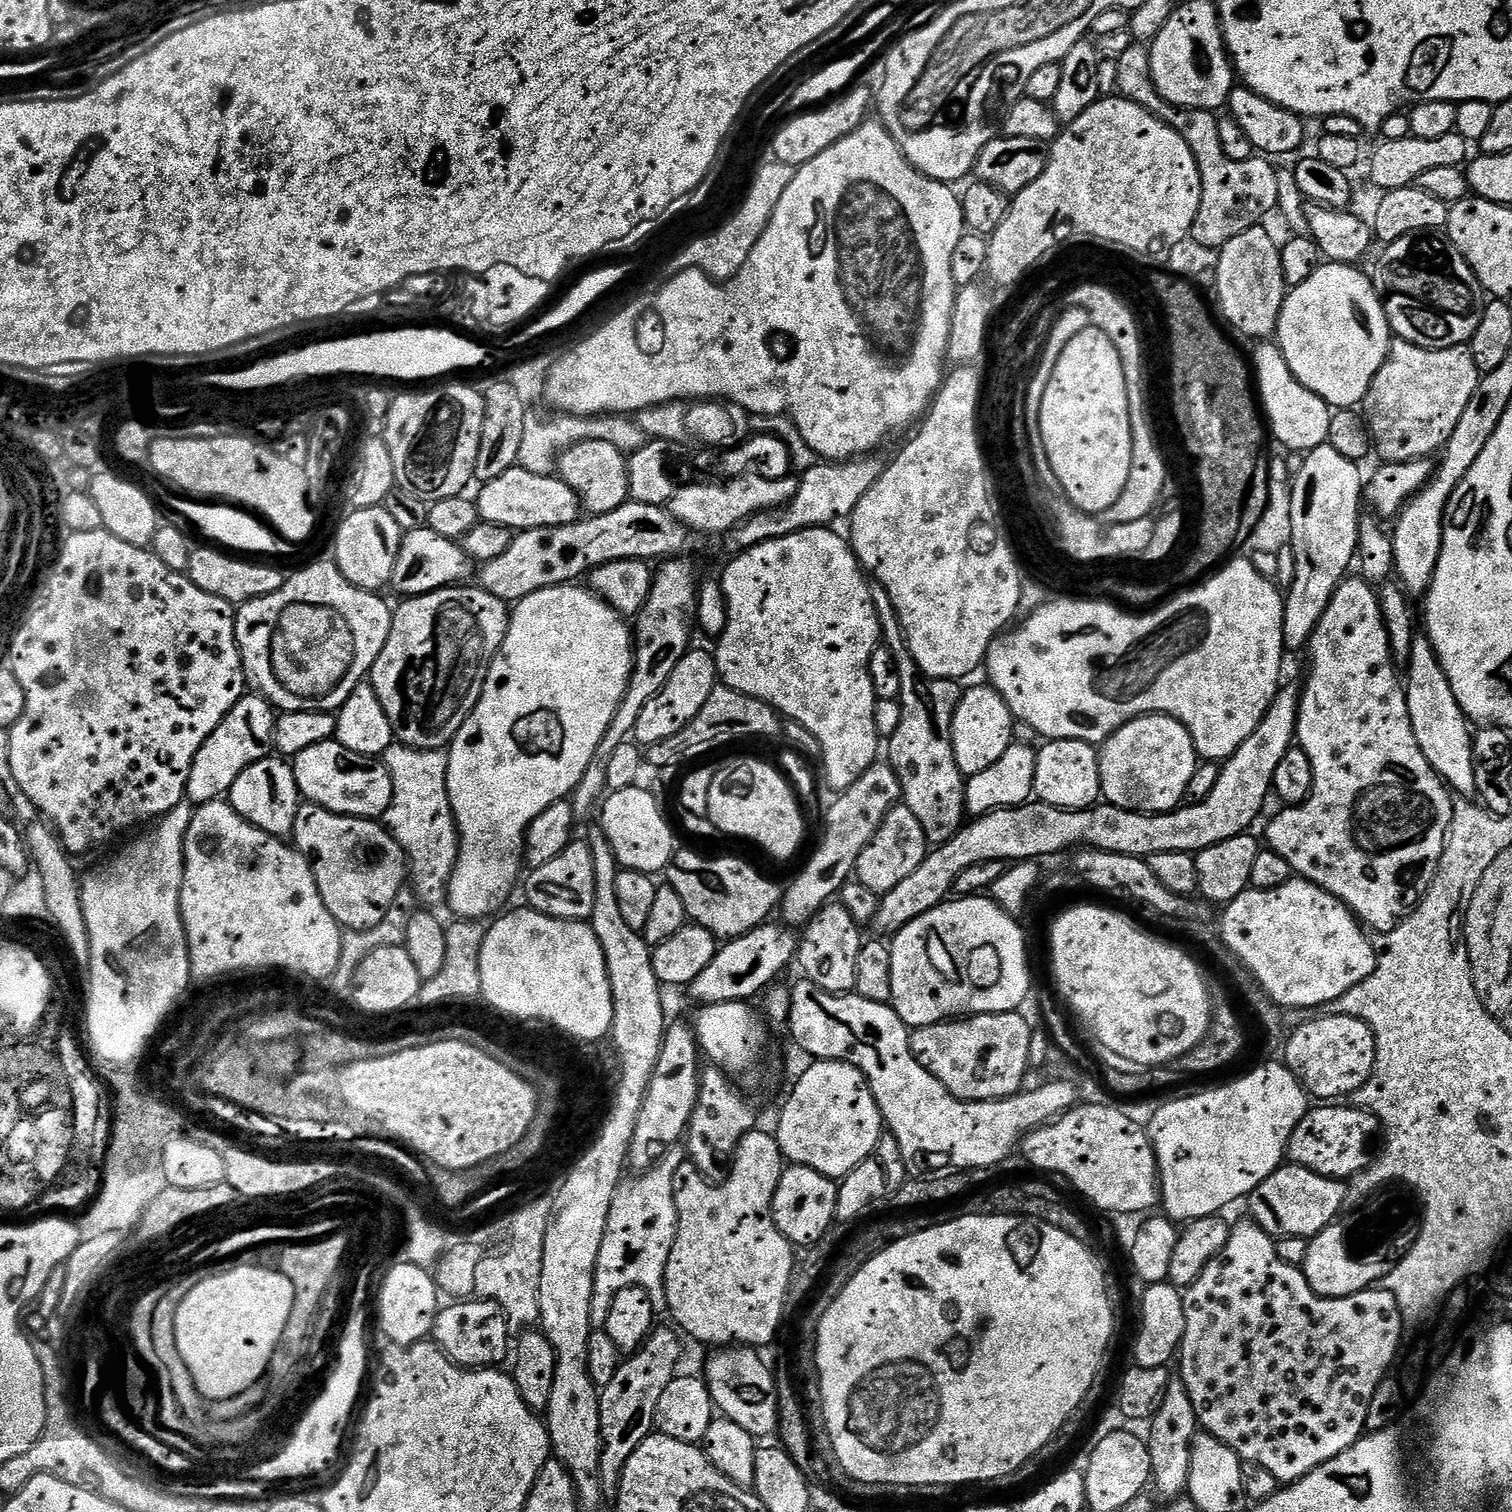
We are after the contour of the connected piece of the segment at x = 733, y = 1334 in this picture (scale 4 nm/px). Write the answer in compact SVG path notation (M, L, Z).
M753 1130L740 1139L740 1144L736 1147L736 1154L732 1157L730 1171L725 1175L722 1182L715 1184L705 1180L704 1175L690 1162L680 1164L674 1174L674 1202L676 1203L678 1222L676 1223L674 1246L670 1250L670 1258L666 1262L666 1274L664 1275L664 1289L666 1290L666 1302L668 1303L667 1315L676 1319L677 1325L675 1324L675 1327L685 1337L687 1337L686 1335L693 1336L700 1344L716 1344L712 1346L761 1346L760 1344L768 1344L775 1338L780 1323L786 1319L784 1299L788 1293L790 1270L794 1259L794 1245L780 1233L772 1217L774 1190L778 1190L778 1182L784 1173L786 1161L775 1135L771 1131L760 1131Z

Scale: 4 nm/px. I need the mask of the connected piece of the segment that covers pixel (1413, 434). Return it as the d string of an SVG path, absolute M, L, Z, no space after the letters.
M1393 339L1386 362L1382 362L1378 374L1374 374L1374 382L1370 382L1370 390L1364 395L1362 405L1368 419L1368 432L1376 443L1377 454L1381 456L1379 459L1397 464L1426 458L1432 454L1430 452L1443 449L1454 434L1454 426L1458 426L1458 418L1462 418L1462 410L1466 410L1466 402L1470 402L1470 394L1474 394L1479 386L1481 375L1467 347L1419 348L1405 340Z

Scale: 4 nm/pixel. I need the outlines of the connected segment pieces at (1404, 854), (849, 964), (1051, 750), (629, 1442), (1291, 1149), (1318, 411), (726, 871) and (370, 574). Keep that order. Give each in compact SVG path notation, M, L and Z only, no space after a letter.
M1345 578L1336 588L1335 594L1330 598L1326 606L1326 614L1318 622L1314 634L1308 640L1306 652L1312 655L1312 669L1308 672L1308 681L1303 681L1300 693L1300 709L1298 710L1298 722L1296 723L1296 740L1299 747L1312 760L1314 770L1314 786L1312 793L1300 804L1281 807L1280 813L1268 824L1267 847L1273 852L1282 854L1286 862L1290 862L1293 873L1297 877L1316 884L1319 888L1325 888L1331 896L1337 896L1347 908L1352 909L1357 917L1364 918L1371 904L1377 904L1384 908L1388 904L1388 896L1396 896L1400 892L1400 880L1398 878L1402 869L1412 864L1426 862L1430 859L1439 859L1444 852L1444 842L1448 839L1448 828L1452 825L1452 810L1454 796L1446 787L1445 781L1437 776L1435 770L1426 762L1426 754L1418 746L1418 738L1414 738L1414 726L1410 726L1410 710L1406 702L1406 688L1402 683L1402 676L1398 671L1398 665L1392 659L1390 650L1390 638L1386 634L1386 624L1382 622L1382 610L1380 609L1380 597L1377 589L1363 578Z
M829 902L813 920L803 925L798 936L798 964L807 979L813 980L827 992L848 994L856 987L858 978L858 950L862 943L861 925L839 902Z
M1049 740L1037 751L1034 796L1041 804L1059 808L1089 808L1101 799L1097 749L1081 740Z
M653 1327L643 1344L627 1358L621 1359L614 1378L610 1378L610 1382L600 1392L600 1481L605 1501L615 1501L620 1491L622 1474L626 1470L626 1462L630 1462L630 1454L638 1450L640 1443L647 1436L653 1435L658 1398L662 1398L666 1386L670 1386L670 1382L678 1375L676 1367L680 1364L681 1337L671 1327L669 1328Z
M1316 1106L1305 1112L1298 1122L1294 1131L1288 1139L1287 1159L1291 1163L1298 1164L1302 1168L1309 1168L1319 1176L1331 1176L1333 1178L1351 1178L1357 1172L1364 1171L1370 1163L1368 1156L1368 1143L1372 1140L1372 1135L1377 1135L1378 1121L1371 1112L1363 1107L1356 1108L1336 1108L1340 1106Z
M1275 342L1257 344L1260 345L1253 350L1252 356L1250 352L1250 360L1254 365L1254 384L1258 389L1258 400L1262 405L1262 412L1271 435L1273 432L1277 442L1285 444L1294 454L1307 454L1318 445L1328 443L1333 409L1322 397L1302 386L1298 378L1294 378L1279 344Z
M677 850L672 853L672 861L666 869L666 882L682 898L689 921L700 924L725 941L746 934L765 923L771 917L768 915L779 909L782 899L781 885L776 885L770 877L763 876L754 865L747 864L736 856L699 856L696 852Z
M384 506L378 508L358 508L347 513L349 516L340 524L336 532L336 556L334 563L338 570L354 586L367 592L379 593L380 588L388 588L392 583L394 562L398 558L402 531L393 515Z

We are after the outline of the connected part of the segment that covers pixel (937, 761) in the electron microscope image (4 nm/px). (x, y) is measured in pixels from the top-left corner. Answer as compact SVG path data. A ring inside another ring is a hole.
M868 580L868 589L872 592L872 601L880 619L880 630L883 643L899 658L902 690L900 691L900 709L902 722L898 730L887 737L887 763L891 764L894 774L898 774L903 807L918 818L924 836L929 845L944 844L959 832L966 823L964 806L965 773L958 766L952 749L952 715L962 695L962 688L955 680L943 680L928 676L912 661L908 655L908 643L900 625L900 616L890 602L890 594L877 580Z

